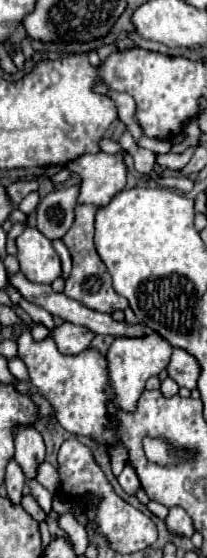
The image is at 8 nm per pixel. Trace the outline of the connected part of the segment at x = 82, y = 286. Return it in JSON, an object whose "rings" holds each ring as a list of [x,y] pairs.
{"rings":[[[77,205],[75,207],[75,223],[73,223],[71,231],[67,231],[67,235],[63,237],[63,243],[67,245],[67,249],[73,257],[73,271],[67,279],[63,293],[93,311],[101,311],[101,313],[113,313],[117,309],[123,311],[123,309],[127,309],[129,303],[125,297],[121,297],[113,289],[111,275],[93,245],[93,217],[95,217],[95,213],[97,213],[97,207],[91,207],[91,205]]]}

